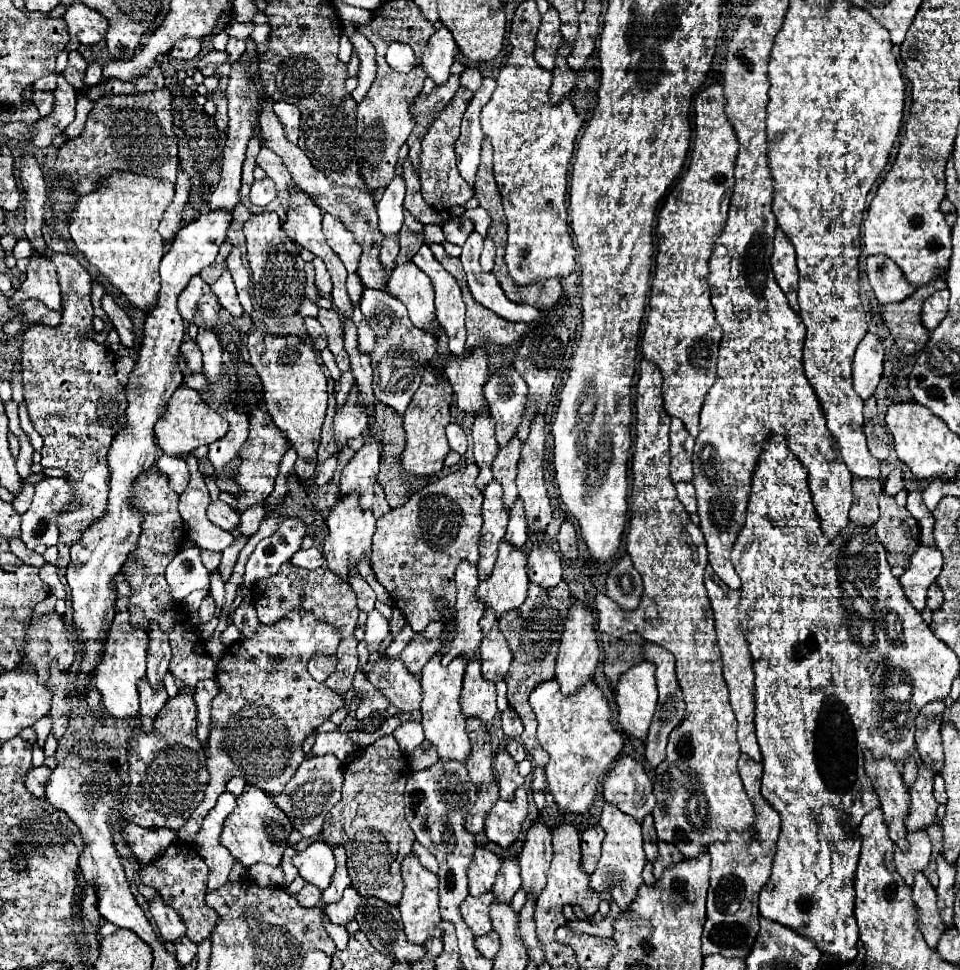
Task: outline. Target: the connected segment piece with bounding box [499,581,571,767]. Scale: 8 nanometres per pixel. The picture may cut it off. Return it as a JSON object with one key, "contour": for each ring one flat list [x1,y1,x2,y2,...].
{"contour":[[561,581,557,587,553,589,543,589,539,585,529,583,529,593,525,603,503,615,499,621,499,629,505,635,511,653,513,653,513,663,509,667,509,673,505,675,505,683,509,687,507,691,507,699,511,709,515,709,525,725,525,731,521,733,521,743,527,751,527,755,531,757,531,761,535,765,547,765,549,761,549,753,539,745,537,741,537,721,533,715,533,709,529,707,529,695,533,691,533,687,537,687,537,683,543,683,547,679,553,679,553,671,555,671,555,657,557,657,557,649,559,649,559,639,561,639,561,631,563,631,563,623,567,619,567,611,571,605,571,595,569,595,569,587,565,581]]}

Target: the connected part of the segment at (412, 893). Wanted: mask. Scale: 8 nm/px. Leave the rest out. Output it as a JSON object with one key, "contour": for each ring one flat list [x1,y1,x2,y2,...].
{"contour":[[409,855,403,861,401,875,403,875,403,881,405,881,405,891,403,891,403,897,399,901,399,911,401,911,401,919,403,919,403,925,405,925,405,935,407,935,409,943,425,945,433,937,443,937,443,931,437,927,439,921,441,921,441,915,439,915,441,909,439,909,439,903,437,903,437,885,439,885,437,875,423,869,415,855]]}

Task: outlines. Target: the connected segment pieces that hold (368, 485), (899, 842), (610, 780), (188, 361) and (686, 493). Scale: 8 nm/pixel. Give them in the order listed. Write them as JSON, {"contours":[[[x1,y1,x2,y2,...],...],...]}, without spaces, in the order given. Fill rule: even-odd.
{"contours":[[[365,435,365,445,355,453,355,457,341,473,339,495,347,497,351,493,357,493,361,509,365,511,373,509,373,497,375,497,373,485,379,473,379,455,381,455,379,439]],[[865,751,865,771,869,777,873,777,873,789,881,799,881,811,893,843,901,851,907,851,909,841,905,819,909,815,909,789,903,785,899,769,891,759,883,757,875,761,873,755]],[[621,757,603,783,605,801,615,803,619,811,631,815,637,823,641,823,655,807,651,789,651,779,643,765,631,757]],[[191,339,185,341,185,343,181,345,179,355,185,359,185,365,187,365,187,369,189,369,189,375,203,371,203,365,201,365,201,351,199,351,199,347,197,347,195,341,191,341]],[[677,483,675,489,677,489,679,501,685,505,685,509,689,513,695,513,697,511,697,503,695,503,695,489,693,489,693,485,691,483]]]}

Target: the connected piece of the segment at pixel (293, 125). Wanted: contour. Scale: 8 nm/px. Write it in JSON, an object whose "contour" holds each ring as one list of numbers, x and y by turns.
{"contour":[[277,101,277,103,273,103,273,109,275,109,277,117,281,119,281,123,285,125,287,139,291,143,297,143,299,141,299,125,301,125,299,107,297,105,289,105,285,101]]}

